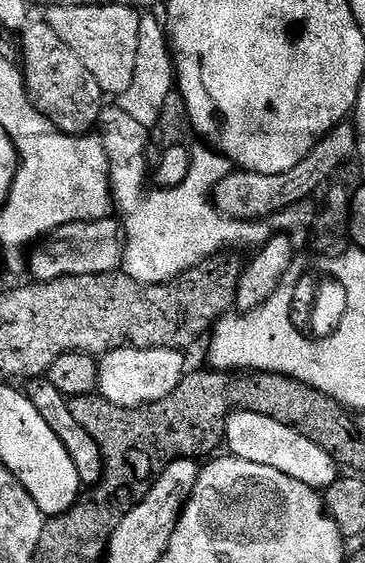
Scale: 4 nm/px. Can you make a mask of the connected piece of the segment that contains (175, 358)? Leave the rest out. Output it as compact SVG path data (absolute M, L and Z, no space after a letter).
M119 348L99 357L99 395L114 406L140 408L172 393L186 375L183 351L175 348Z

